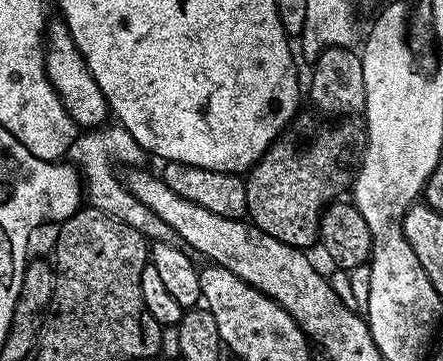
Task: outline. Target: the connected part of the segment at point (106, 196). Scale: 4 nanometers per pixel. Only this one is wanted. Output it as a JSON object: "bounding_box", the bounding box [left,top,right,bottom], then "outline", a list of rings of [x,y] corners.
{"bounding_box":[66,124,174,242],"outline":[[[118,124],[110,125],[111,128],[100,128],[84,131],[80,133],[75,142],[71,144],[66,157],[81,172],[85,196],[90,207],[103,210],[105,214],[119,218],[121,222],[126,222],[132,229],[137,229],[144,234],[146,239],[159,242],[170,241],[174,235],[165,222],[153,211],[147,209],[143,202],[139,202],[131,194],[113,172],[113,161],[125,164],[124,167],[140,167],[147,158],[147,153],[137,142],[131,138],[131,134],[124,127]]]}

